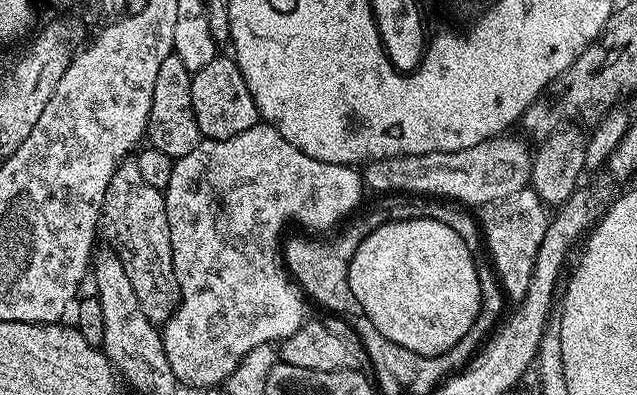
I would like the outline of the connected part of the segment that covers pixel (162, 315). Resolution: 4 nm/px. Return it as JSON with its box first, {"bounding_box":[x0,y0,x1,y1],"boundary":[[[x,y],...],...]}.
{"bounding_box":[98,160,180,323],"boundary":[[[125,160],[117,165],[114,175],[110,179],[108,189],[104,193],[104,199],[98,206],[98,229],[105,237],[107,248],[116,253],[125,268],[126,276],[134,287],[134,292],[145,312],[146,319],[163,323],[169,321],[176,306],[180,304],[180,288],[174,275],[174,263],[172,262],[172,248],[170,247],[170,227],[166,219],[166,203],[164,194],[158,188],[155,189],[150,182],[144,178],[144,173],[132,162]]]}

